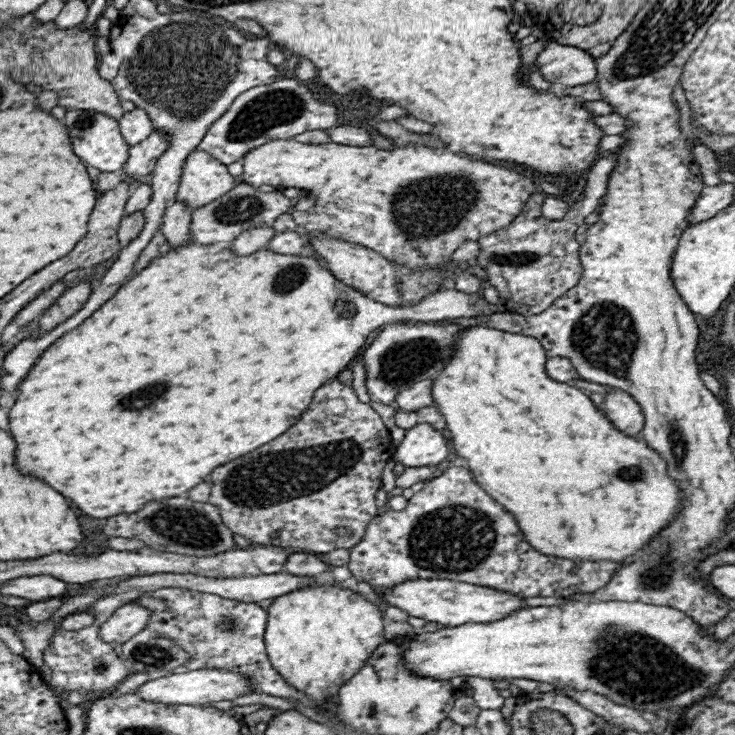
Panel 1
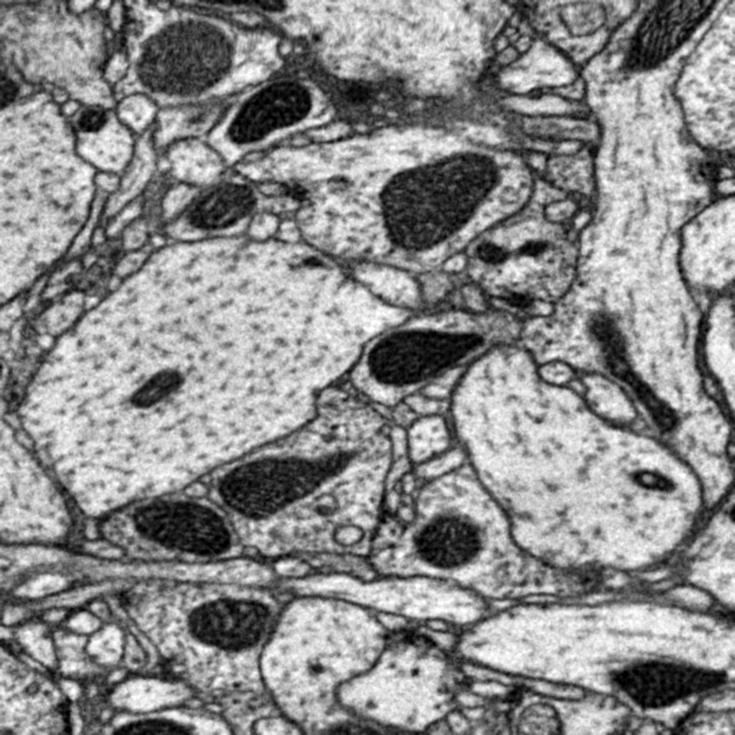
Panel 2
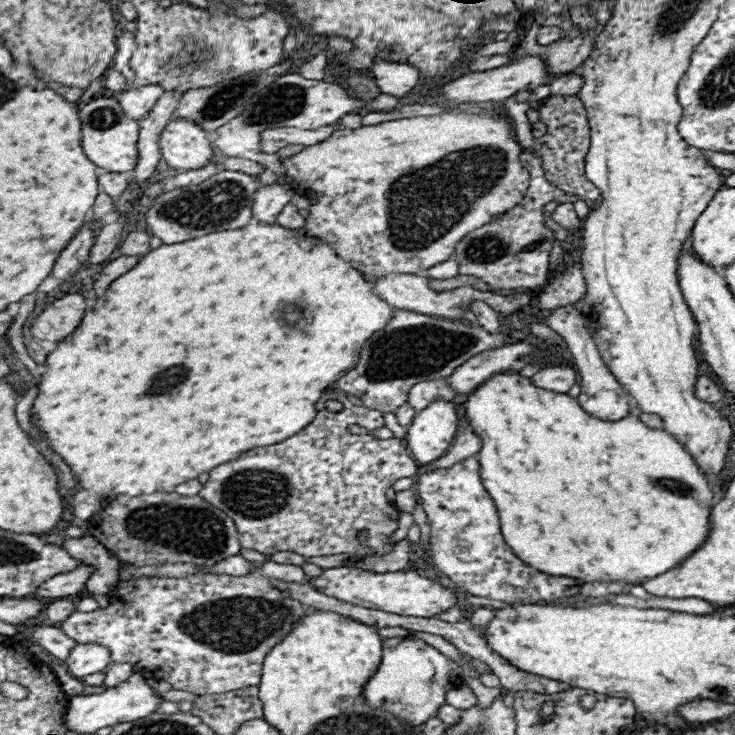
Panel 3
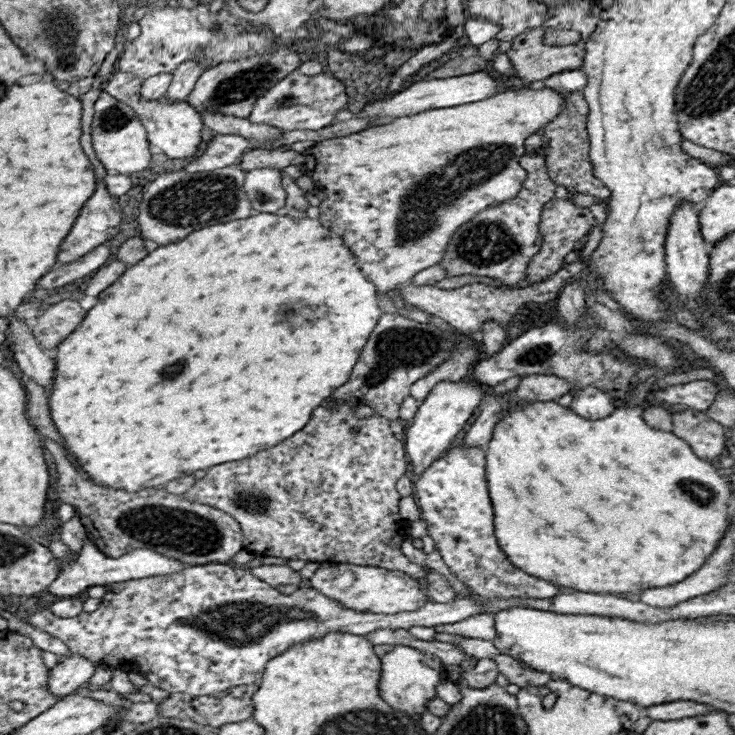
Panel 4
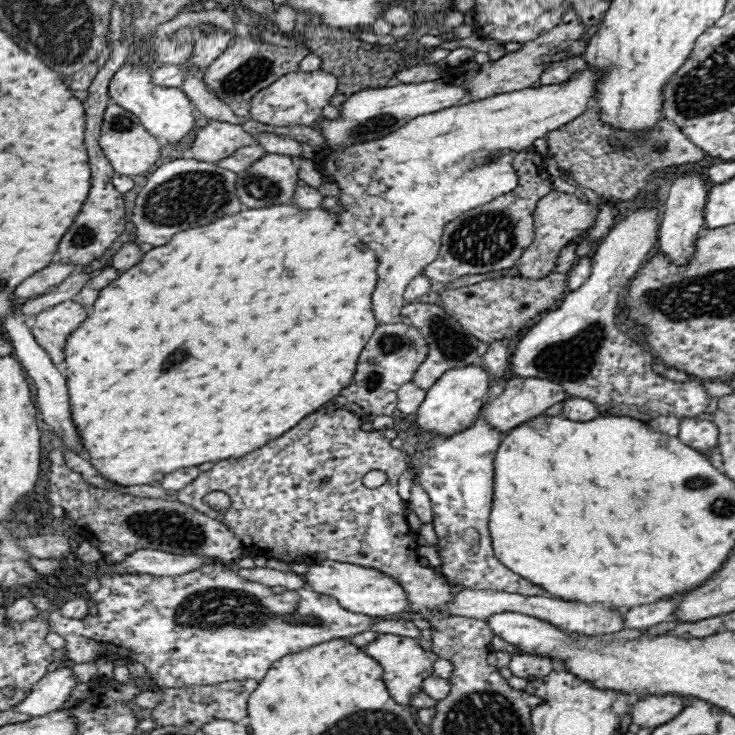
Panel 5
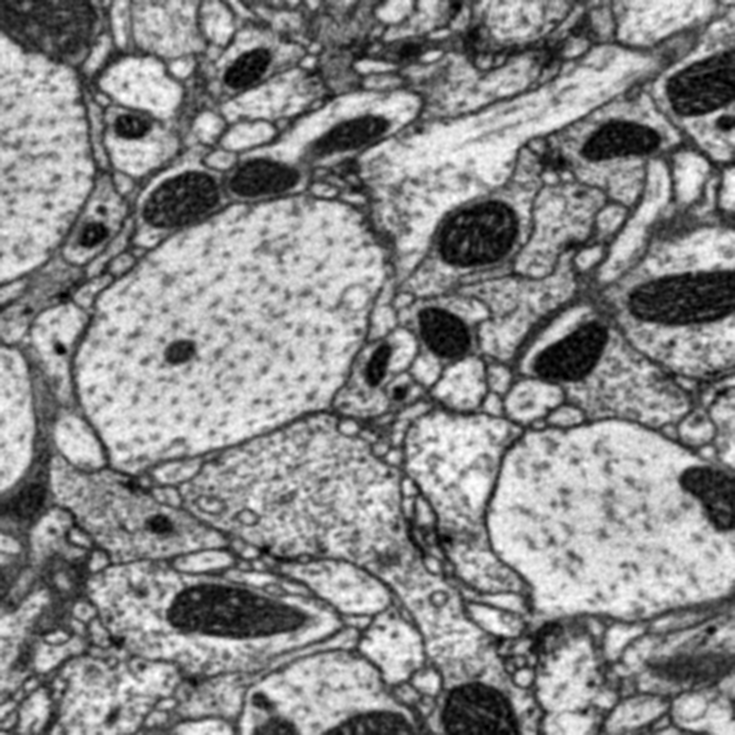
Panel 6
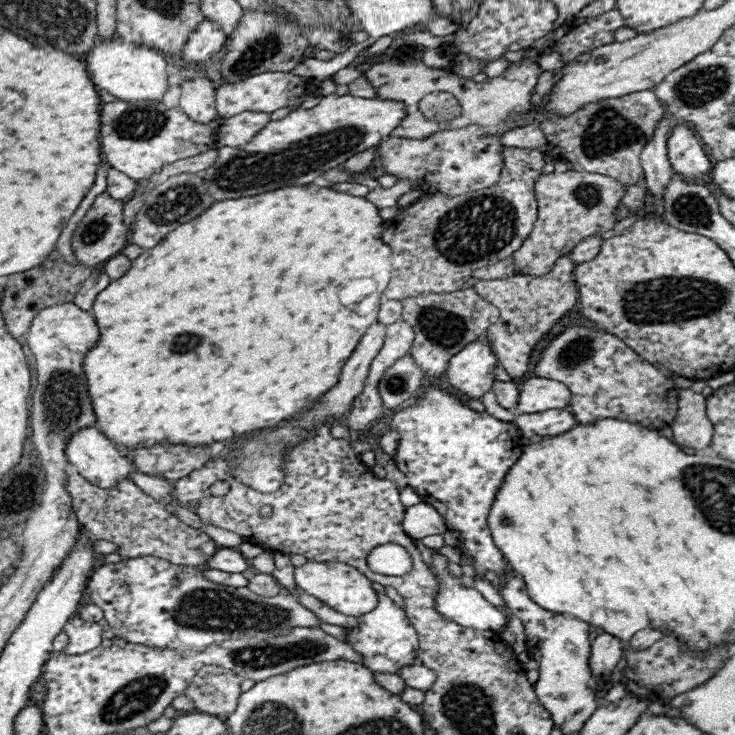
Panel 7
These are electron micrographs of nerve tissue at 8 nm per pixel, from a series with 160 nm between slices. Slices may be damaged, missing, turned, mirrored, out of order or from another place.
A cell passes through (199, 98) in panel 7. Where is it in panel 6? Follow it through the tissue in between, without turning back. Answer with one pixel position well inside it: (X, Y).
(207, 127)

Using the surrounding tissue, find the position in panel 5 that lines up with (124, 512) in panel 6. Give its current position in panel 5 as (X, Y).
(124, 512)

